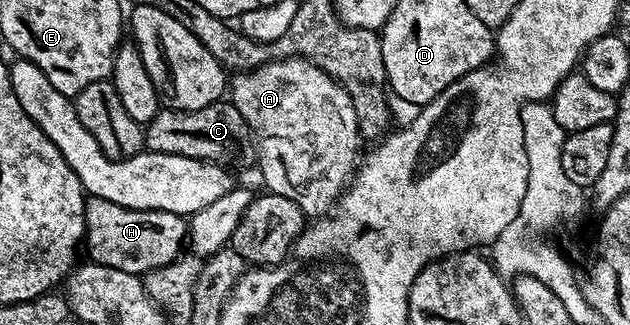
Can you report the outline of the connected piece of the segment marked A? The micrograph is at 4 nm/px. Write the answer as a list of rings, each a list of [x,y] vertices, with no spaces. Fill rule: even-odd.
[[[291,56],[287,60],[272,60],[244,74],[234,75],[231,80],[231,102],[235,110],[243,114],[243,122],[247,122],[255,148],[257,144],[257,152],[261,155],[257,164],[265,179],[264,187],[283,198],[291,198],[291,202],[295,202],[306,217],[321,218],[332,212],[359,160],[357,115],[353,100],[344,86],[331,79],[311,60]]]

